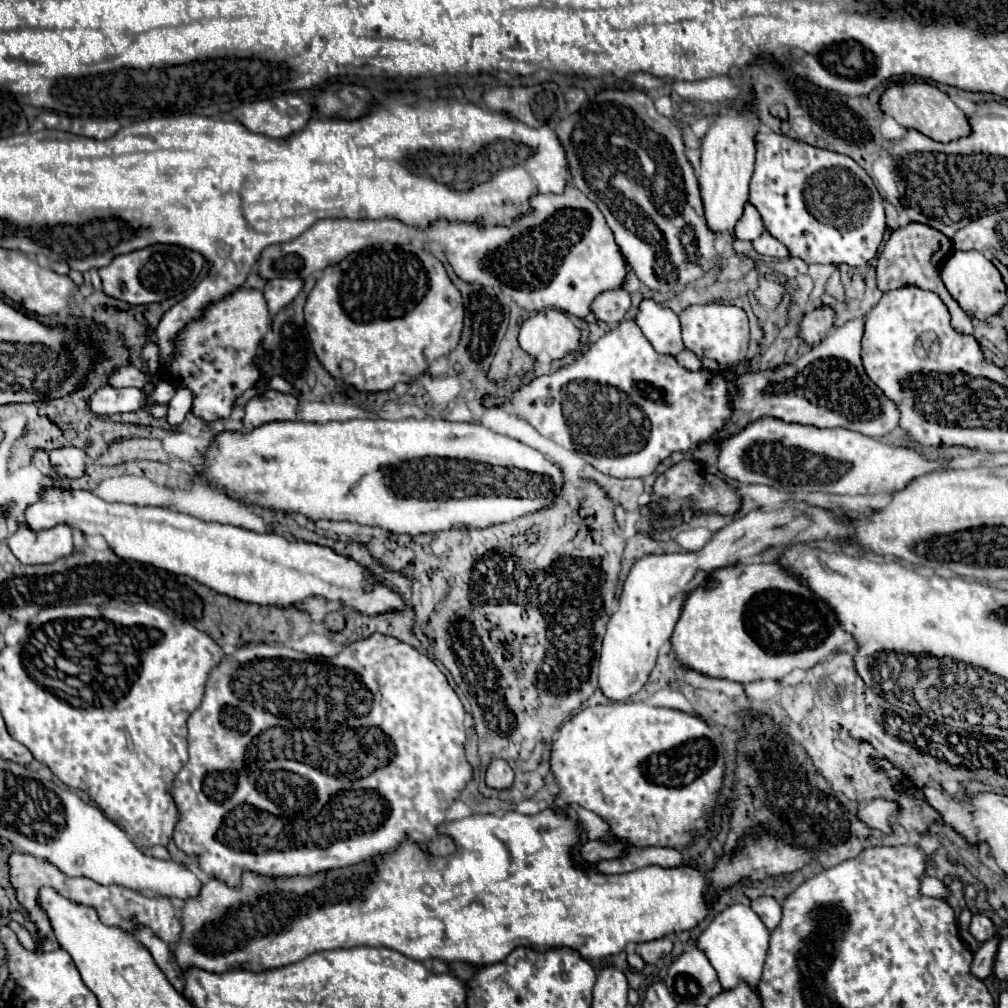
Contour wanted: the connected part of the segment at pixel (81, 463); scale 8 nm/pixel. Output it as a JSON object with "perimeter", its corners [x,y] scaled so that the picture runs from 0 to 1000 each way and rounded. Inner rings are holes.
{"perimeter":[[[58,444],[58,446],[54,446],[50,450],[50,458],[52,458],[54,466],[60,472],[79,474],[79,472],[83,472],[83,466],[85,466],[85,460],[87,460],[87,452],[79,444]]]}

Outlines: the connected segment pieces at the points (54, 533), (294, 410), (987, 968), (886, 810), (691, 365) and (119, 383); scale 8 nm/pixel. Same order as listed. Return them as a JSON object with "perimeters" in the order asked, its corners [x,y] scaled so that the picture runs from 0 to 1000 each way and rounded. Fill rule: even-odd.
{"perimeters":[[[[22,520],[10,532],[8,544],[22,560],[50,560],[71,550],[71,526],[65,520],[58,520],[44,528],[32,528],[26,520]]],[[[266,387],[260,393],[254,393],[248,397],[242,405],[242,427],[248,429],[250,425],[256,425],[264,419],[274,417],[296,417],[296,397],[290,391],[280,391]]],[[[984,929],[982,933],[978,933],[970,944],[966,946],[966,954],[964,954],[964,966],[970,968],[972,972],[976,972],[978,968],[984,966],[984,958],[986,958],[986,950],[988,950],[988,944],[990,944],[990,935],[992,935],[992,929]]],[[[867,792],[861,796],[853,796],[849,804],[849,812],[865,823],[873,823],[877,827],[885,827],[885,812],[893,806],[893,798],[881,792]]],[[[679,345],[675,351],[671,351],[671,357],[673,357],[675,363],[679,363],[679,365],[683,365],[683,367],[694,367],[694,365],[696,365],[694,355],[692,355],[687,347],[681,347],[681,345]]],[[[119,363],[119,365],[113,365],[109,369],[107,383],[113,383],[113,385],[123,385],[123,383],[141,385],[145,377],[147,377],[147,371],[131,365],[131,363]]]]}

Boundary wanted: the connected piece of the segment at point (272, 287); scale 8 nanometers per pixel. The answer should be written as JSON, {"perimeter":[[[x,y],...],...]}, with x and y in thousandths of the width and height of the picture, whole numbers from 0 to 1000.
{"perimeter":[[[266,278],[262,284],[262,294],[268,312],[274,312],[282,304],[286,304],[298,288],[300,288],[300,278]]]}

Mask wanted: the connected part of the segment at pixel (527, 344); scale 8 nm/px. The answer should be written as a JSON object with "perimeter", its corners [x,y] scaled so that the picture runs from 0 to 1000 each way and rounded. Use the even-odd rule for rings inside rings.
{"perimeter":[[[544,306],[520,317],[514,339],[526,353],[542,349],[546,355],[556,357],[575,343],[575,327],[567,321],[562,310]]]}

